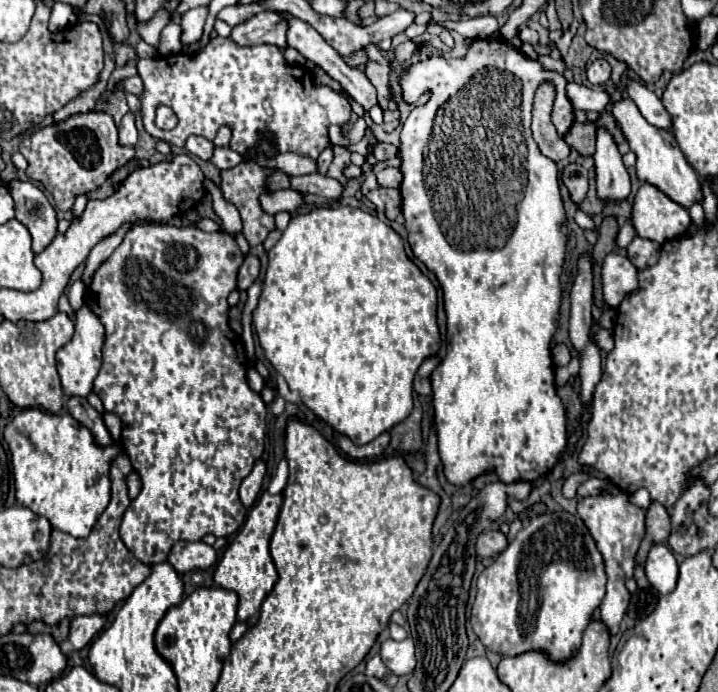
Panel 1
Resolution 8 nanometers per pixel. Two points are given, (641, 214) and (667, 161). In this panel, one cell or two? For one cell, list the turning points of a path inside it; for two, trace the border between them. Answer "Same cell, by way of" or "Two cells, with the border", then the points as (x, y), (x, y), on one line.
Two cells, with the border (644, 183), (649, 183), (651, 186), (658, 188), (658, 191), (663, 192), (674, 203), (689, 211)

